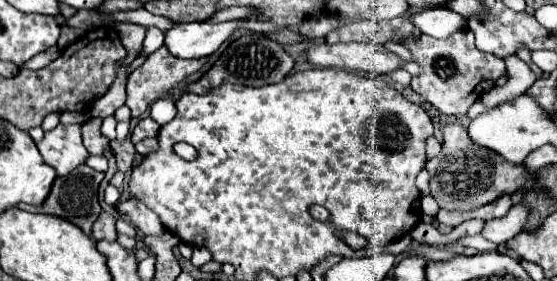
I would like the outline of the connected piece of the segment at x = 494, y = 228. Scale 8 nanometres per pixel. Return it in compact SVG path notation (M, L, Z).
M514 204L504 218L486 222L486 226L482 230L482 236L488 238L494 244L502 244L508 238L516 236L518 232L522 232L528 218L530 218L530 208L526 204Z

